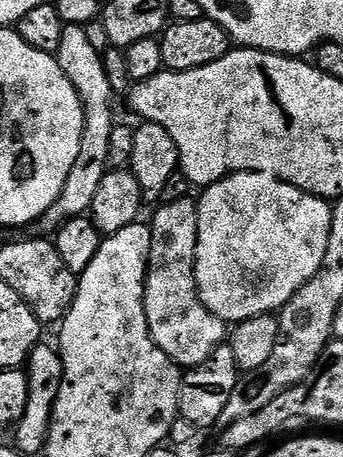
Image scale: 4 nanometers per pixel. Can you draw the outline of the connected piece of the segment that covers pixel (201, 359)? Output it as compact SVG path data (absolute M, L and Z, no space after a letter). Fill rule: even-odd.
M175 197L167 201L155 213L155 218L149 221L151 226L151 250L147 260L147 278L145 279L145 319L149 323L151 338L169 355L169 359L180 367L190 367L205 363L219 345L224 344L229 337L228 322L222 321L205 303L199 294L197 279L195 278L195 252L197 251L197 219L199 206L196 198Z

